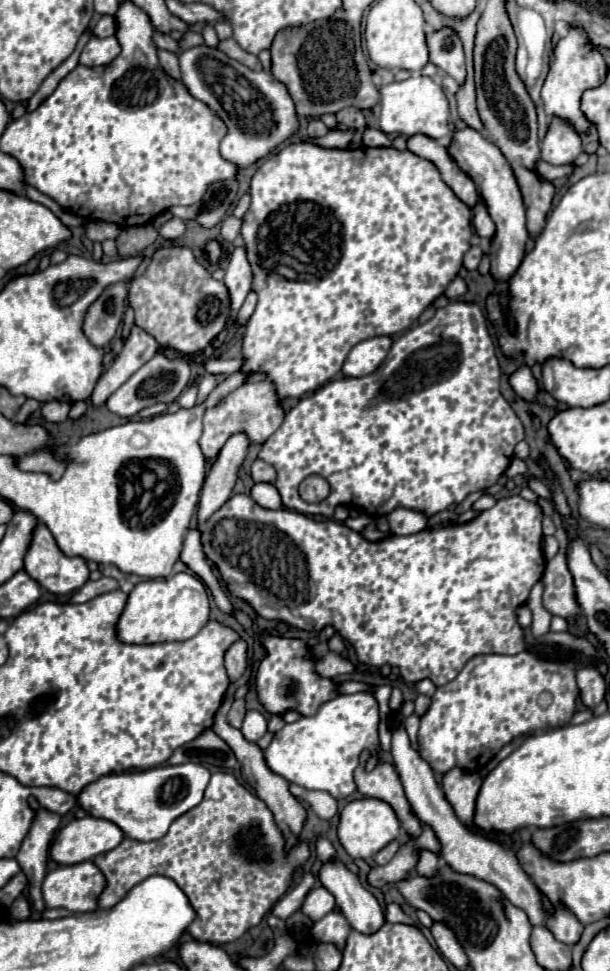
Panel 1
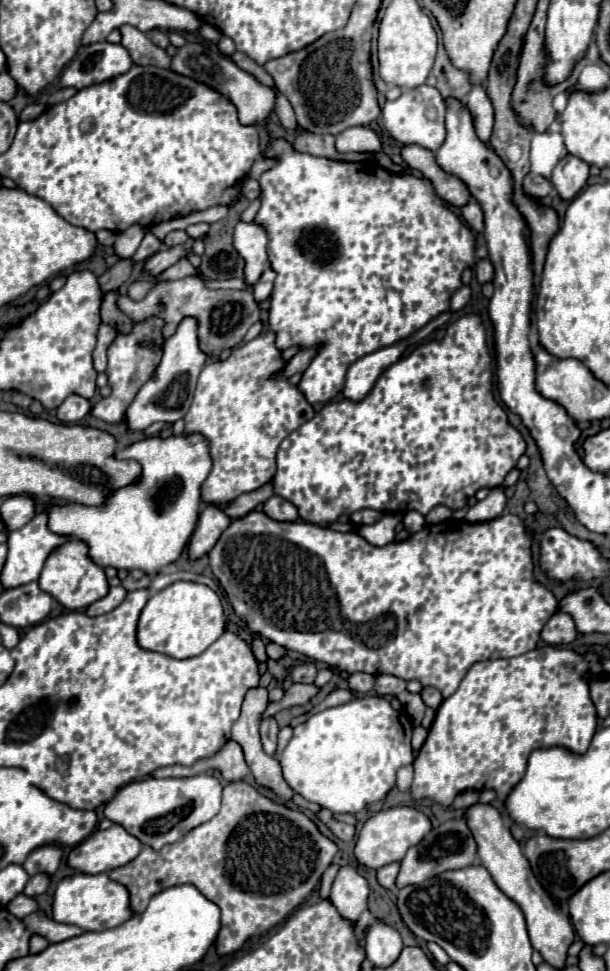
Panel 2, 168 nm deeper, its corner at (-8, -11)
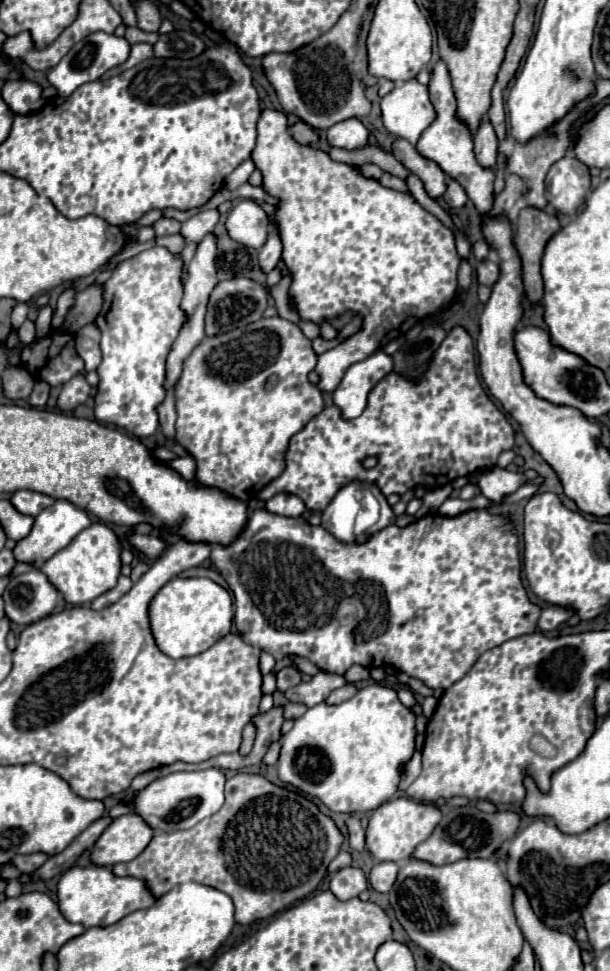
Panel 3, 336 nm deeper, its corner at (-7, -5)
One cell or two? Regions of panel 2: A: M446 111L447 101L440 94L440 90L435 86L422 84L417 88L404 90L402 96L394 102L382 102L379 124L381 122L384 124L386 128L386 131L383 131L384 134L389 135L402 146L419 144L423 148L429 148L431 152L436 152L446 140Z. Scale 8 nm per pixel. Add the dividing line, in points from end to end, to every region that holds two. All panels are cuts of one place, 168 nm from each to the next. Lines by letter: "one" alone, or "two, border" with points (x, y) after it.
A: one

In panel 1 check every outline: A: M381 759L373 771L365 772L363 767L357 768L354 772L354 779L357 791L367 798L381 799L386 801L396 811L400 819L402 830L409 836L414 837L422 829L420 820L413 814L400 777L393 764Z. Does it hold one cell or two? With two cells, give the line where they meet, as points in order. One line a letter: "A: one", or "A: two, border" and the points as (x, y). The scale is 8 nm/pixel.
A: one

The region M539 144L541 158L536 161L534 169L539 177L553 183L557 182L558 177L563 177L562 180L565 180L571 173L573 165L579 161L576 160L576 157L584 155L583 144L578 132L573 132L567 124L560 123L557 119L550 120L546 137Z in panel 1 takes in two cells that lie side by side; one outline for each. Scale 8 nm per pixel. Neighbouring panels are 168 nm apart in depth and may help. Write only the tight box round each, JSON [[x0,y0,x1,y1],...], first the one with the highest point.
[[539,119,584,166],[534,158,573,183]]

